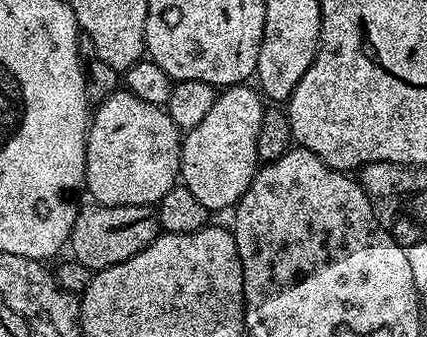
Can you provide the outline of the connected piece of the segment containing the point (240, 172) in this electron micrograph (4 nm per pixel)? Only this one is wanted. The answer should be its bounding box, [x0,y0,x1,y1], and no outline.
[179,84,265,211]

